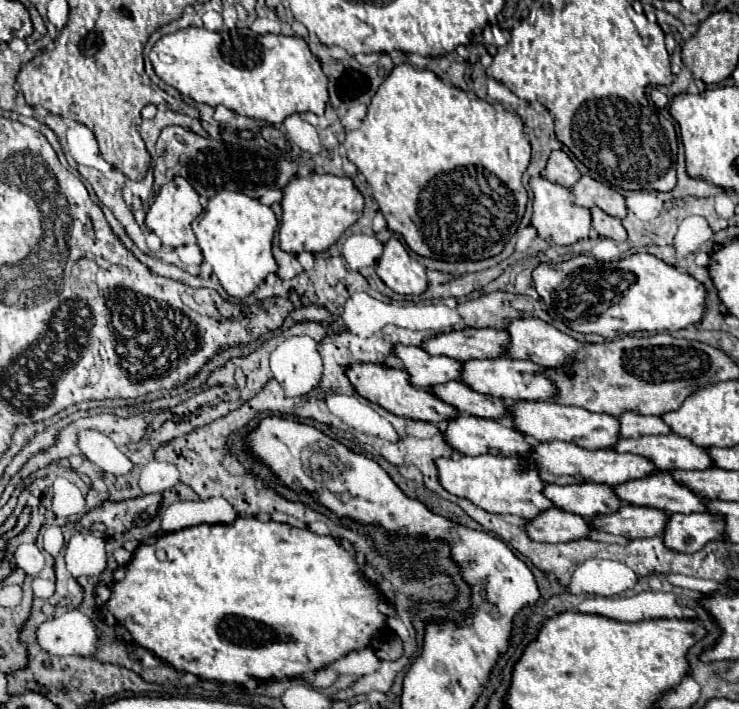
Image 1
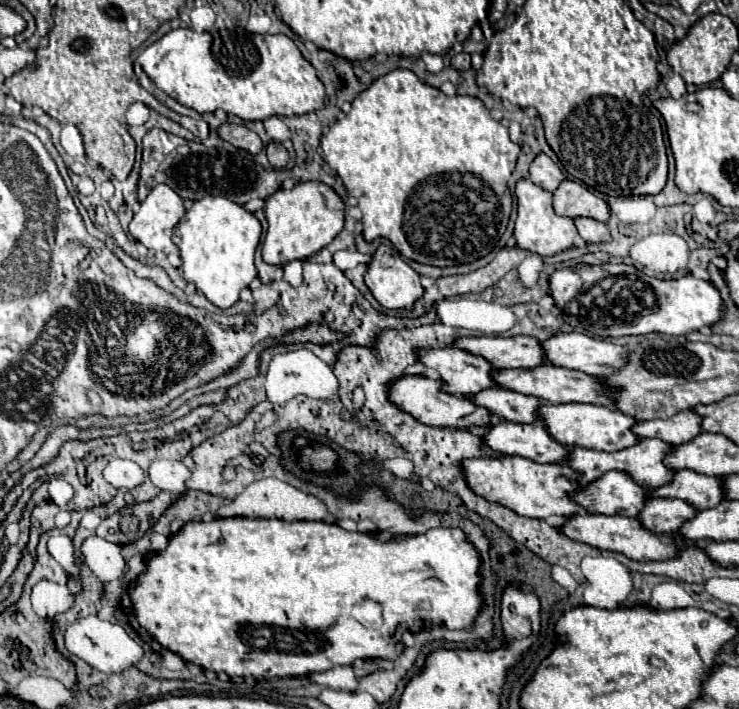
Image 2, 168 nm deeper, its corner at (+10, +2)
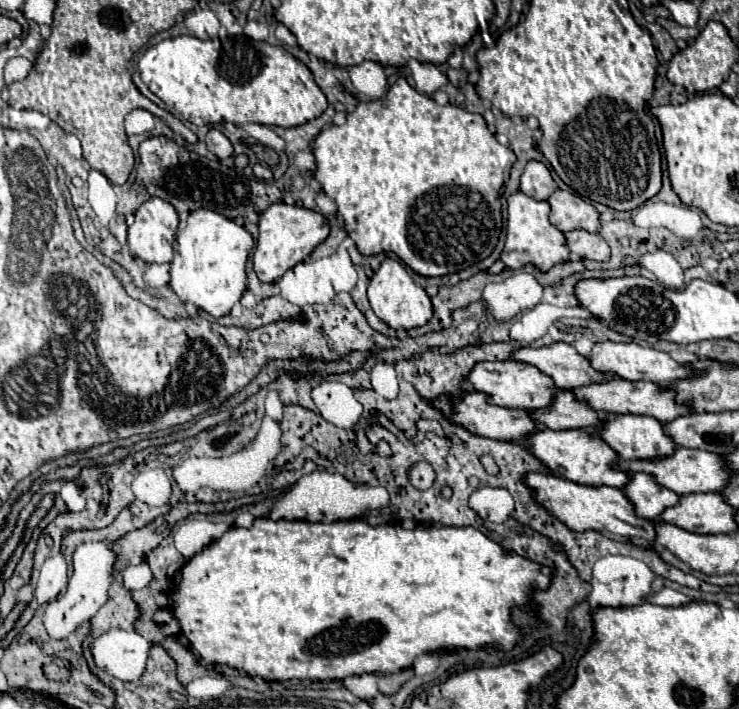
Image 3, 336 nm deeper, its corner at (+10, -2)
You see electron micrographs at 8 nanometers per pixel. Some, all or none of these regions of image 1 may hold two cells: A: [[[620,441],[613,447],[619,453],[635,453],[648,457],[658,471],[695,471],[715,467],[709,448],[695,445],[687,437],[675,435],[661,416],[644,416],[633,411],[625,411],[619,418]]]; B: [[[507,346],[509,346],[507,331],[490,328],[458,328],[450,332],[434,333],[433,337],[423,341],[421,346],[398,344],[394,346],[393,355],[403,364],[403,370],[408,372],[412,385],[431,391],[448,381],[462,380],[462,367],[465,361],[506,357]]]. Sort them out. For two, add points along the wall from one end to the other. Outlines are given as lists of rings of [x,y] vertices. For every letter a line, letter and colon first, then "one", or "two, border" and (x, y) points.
A: two, border (673, 432), (647, 434), (621, 438)
B: two, border (421, 345), (431, 354), (450, 356), (462, 364)

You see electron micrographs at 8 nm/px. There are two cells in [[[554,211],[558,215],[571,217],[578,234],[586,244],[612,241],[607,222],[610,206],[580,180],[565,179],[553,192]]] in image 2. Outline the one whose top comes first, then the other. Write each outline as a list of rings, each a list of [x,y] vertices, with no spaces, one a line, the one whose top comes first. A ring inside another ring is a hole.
[[[565,179],[553,192],[554,211],[558,215],[571,217],[590,217],[607,223],[610,220],[610,206],[580,180]]]
[[[575,217],[573,220],[576,229],[578,229],[578,234],[586,244],[605,244],[612,241],[607,223],[602,223],[602,221],[590,217]]]

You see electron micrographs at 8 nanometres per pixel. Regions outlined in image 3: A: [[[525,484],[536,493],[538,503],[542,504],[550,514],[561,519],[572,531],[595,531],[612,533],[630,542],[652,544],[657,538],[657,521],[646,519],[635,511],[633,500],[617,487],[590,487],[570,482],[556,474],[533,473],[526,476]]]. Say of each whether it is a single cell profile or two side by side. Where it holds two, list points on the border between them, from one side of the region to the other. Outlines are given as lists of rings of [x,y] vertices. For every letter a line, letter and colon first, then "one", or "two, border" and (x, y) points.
A: one

